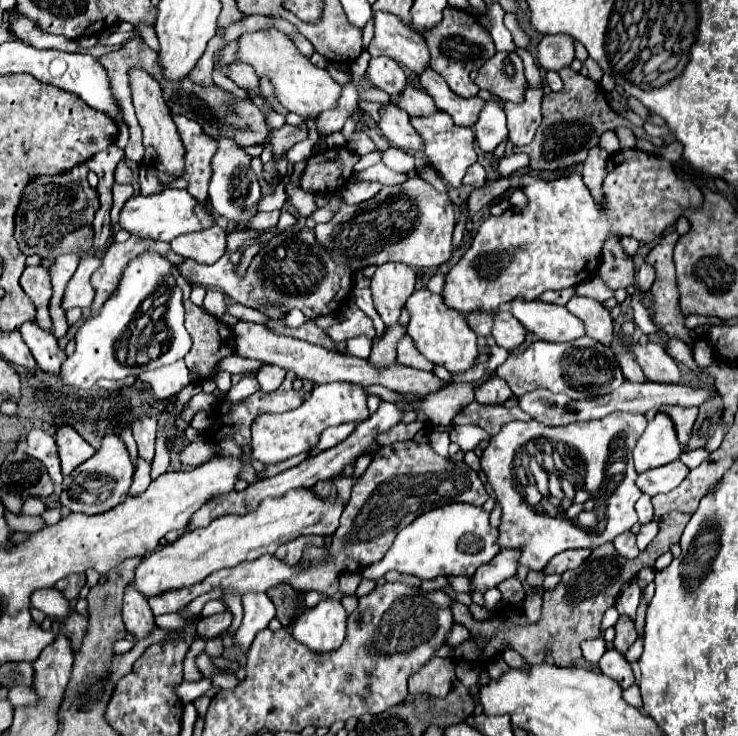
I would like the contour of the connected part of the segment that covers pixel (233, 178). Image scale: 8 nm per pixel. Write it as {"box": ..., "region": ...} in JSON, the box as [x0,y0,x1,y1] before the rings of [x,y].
{"box":[210,138,262,226],"region":[[[216,138],[216,142],[218,142],[218,152],[212,158],[214,174],[210,182],[210,204],[226,220],[234,220],[246,226],[246,222],[256,214],[254,210],[256,202],[262,198],[258,178],[250,168],[250,156],[240,146],[228,142],[228,138]]]}

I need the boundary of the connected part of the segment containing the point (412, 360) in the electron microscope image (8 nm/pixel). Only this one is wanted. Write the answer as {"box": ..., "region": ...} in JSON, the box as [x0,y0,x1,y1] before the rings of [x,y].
{"box":[396,334,434,372],"region":[[[406,334],[404,338],[400,338],[398,342],[398,356],[396,356],[396,362],[398,364],[404,364],[404,366],[412,366],[412,368],[418,368],[418,370],[428,370],[432,372],[434,370],[434,364],[430,360],[426,360],[414,346],[412,338]]]}

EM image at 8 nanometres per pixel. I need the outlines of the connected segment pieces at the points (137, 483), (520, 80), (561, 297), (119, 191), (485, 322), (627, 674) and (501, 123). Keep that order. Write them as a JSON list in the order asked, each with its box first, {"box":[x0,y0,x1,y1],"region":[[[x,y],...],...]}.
[{"box":[130,458,152,496],"region":[[[138,458],[138,460],[136,460],[134,482],[132,482],[132,486],[130,486],[130,496],[132,496],[132,494],[142,494],[144,488],[148,488],[150,482],[152,482],[152,480],[150,480],[150,462]]]},{"box":[474,52,528,102],"region":[[[498,52],[476,74],[474,82],[506,102],[522,102],[528,82],[524,78],[524,64],[518,54]]]},{"box":[538,288,576,306],"region":[[[564,288],[564,290],[556,290],[556,292],[544,292],[540,294],[538,300],[542,302],[550,302],[550,304],[558,304],[558,306],[566,306],[566,302],[576,294],[576,288]]]},{"box":[110,183,133,229],"region":[[[114,183],[112,187],[113,193],[113,206],[110,211],[110,228],[113,229],[119,220],[119,213],[125,203],[125,201],[133,195],[133,188],[130,185],[123,185]]]},{"box":[466,312,496,336],"region":[[[472,312],[466,316],[466,320],[478,336],[488,336],[492,332],[492,326],[494,326],[494,322],[492,322],[494,314],[496,312]]]},{"box":[598,648,634,690],"region":[[[608,648],[606,654],[600,658],[598,666],[600,666],[600,670],[602,670],[604,674],[608,674],[610,678],[620,680],[620,686],[622,686],[624,690],[634,684],[634,674],[632,674],[630,664],[626,662],[626,658],[624,658],[616,648]]]},{"box":[474,100,508,152],"region":[[[488,100],[480,120],[474,126],[476,132],[476,142],[482,152],[492,152],[500,142],[508,140],[508,128],[506,128],[506,114],[504,110],[494,102]]]}]

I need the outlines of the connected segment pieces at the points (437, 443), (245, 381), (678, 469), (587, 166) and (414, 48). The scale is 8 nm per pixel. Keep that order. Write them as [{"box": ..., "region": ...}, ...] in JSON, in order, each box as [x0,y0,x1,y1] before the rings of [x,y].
[{"box":[430,432,450,458],"region":[[[430,432],[430,444],[434,446],[434,450],[438,454],[442,454],[444,458],[448,458],[448,444],[450,444],[450,438],[448,438],[448,432]]]},{"box":[226,376,260,402],"region":[[[244,376],[236,386],[232,386],[232,390],[226,394],[230,400],[234,400],[234,402],[238,402],[238,400],[244,400],[244,398],[248,398],[250,394],[254,394],[254,392],[258,392],[260,390],[260,384],[258,384],[258,380],[254,378],[254,376]]]},{"box":[636,460,688,496],"region":[[[676,460],[668,466],[660,466],[660,468],[642,472],[636,480],[636,486],[648,496],[656,496],[656,494],[674,490],[686,476],[688,476],[688,468],[680,460]]]},{"box":[582,148,608,204],"region":[[[592,148],[590,154],[588,154],[588,160],[582,166],[584,184],[588,186],[592,198],[598,204],[600,204],[600,200],[604,200],[602,182],[606,178],[606,162],[608,162],[608,152],[604,148]]]},{"box":[368,12,430,76],"region":[[[384,12],[374,14],[374,24],[376,34],[368,46],[370,56],[390,56],[416,76],[430,68],[430,52],[418,32],[400,26],[396,16]]]}]

